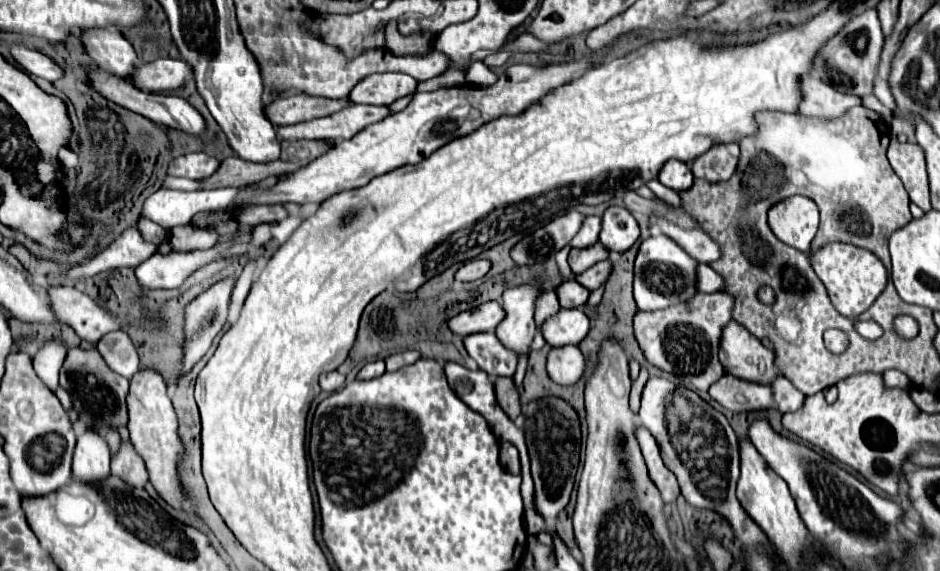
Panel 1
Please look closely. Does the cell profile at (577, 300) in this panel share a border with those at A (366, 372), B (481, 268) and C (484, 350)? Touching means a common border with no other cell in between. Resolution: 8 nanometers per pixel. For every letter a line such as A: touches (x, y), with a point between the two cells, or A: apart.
A: apart
B: apart
C: apart

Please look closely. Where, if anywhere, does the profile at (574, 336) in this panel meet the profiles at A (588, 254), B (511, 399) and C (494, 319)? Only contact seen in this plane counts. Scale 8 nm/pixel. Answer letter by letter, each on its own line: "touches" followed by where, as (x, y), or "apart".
A: apart
B: apart
C: apart

